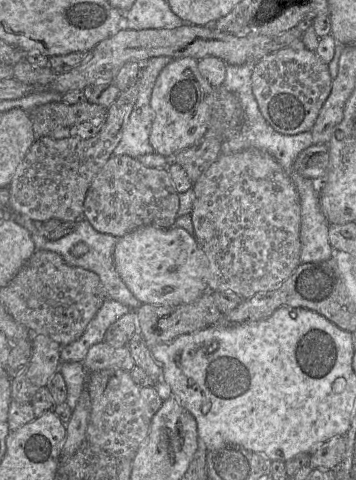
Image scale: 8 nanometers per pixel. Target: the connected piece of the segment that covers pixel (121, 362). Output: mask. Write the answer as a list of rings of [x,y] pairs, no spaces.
[[[105,342],[92,346],[82,365],[87,375],[104,369],[122,369],[131,372],[136,367],[128,346],[114,348]]]

